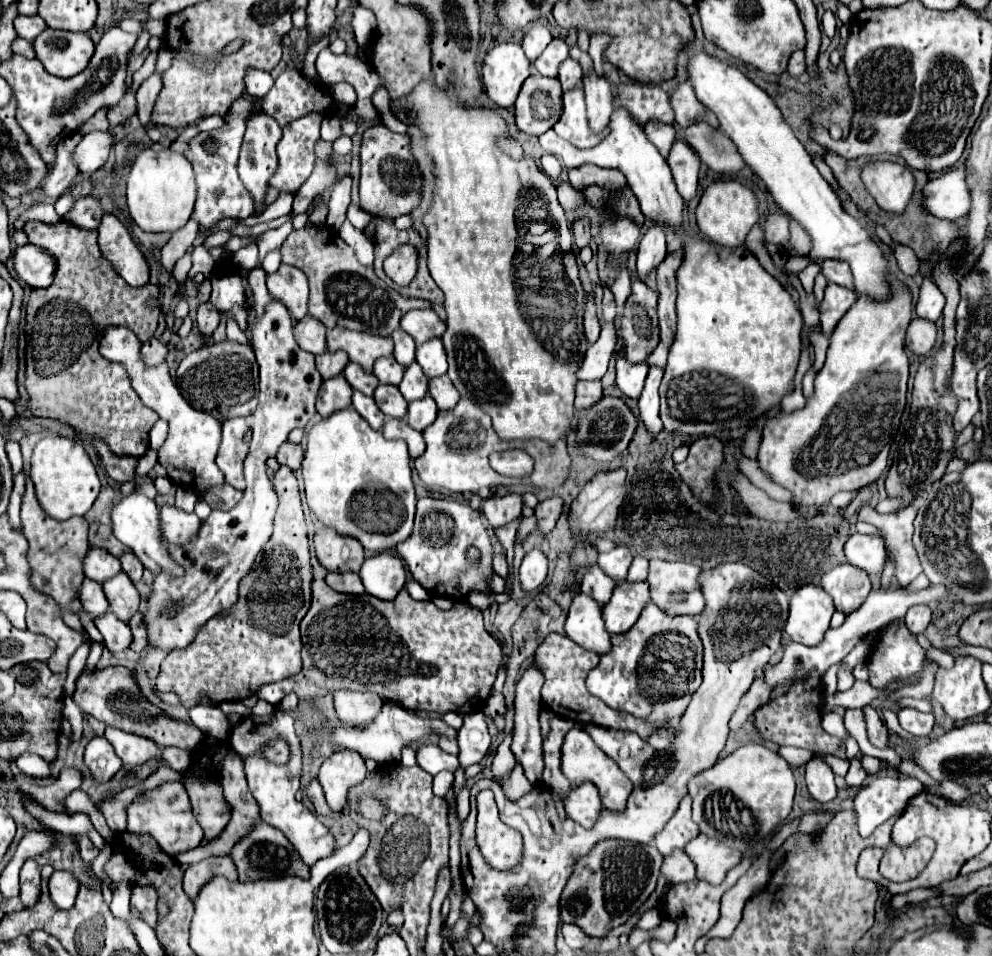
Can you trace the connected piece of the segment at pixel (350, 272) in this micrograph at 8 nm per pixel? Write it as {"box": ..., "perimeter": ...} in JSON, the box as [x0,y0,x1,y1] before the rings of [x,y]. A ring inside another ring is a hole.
{"box":[282,226,432,336],"perimeter":[[[312,226],[294,230],[286,242],[282,244],[282,262],[300,268],[310,280],[310,300],[308,314],[324,322],[326,328],[334,328],[340,320],[342,328],[348,330],[364,330],[376,336],[390,336],[400,328],[400,318],[408,310],[432,308],[430,302],[420,298],[404,298],[390,286],[386,286],[372,270],[372,266],[362,266],[356,260],[356,254],[346,242],[338,236],[338,232],[330,226]],[[306,236],[320,236],[320,242],[308,240]],[[294,248],[304,248],[306,256],[296,258]]]}

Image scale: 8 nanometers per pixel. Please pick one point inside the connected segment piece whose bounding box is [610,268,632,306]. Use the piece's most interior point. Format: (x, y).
(621, 288)

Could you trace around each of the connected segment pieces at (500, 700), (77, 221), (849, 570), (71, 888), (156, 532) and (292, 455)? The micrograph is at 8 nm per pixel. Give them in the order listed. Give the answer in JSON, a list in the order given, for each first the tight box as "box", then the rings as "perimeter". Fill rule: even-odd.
[{"box":[482,692,506,718],"perimeter":[[[492,692],[492,696],[486,698],[486,704],[482,708],[482,712],[490,718],[496,718],[496,716],[504,716],[506,714],[506,700],[502,696],[502,692]]]},{"box":[64,195,104,230],"perimeter":[[[87,195],[78,199],[78,202],[72,206],[72,210],[64,216],[64,220],[82,230],[94,230],[98,228],[102,216],[104,216],[104,210],[100,208],[100,202]]]},{"box":[822,564,872,616],"perimeter":[[[840,564],[822,576],[822,588],[832,596],[836,610],[848,616],[862,606],[872,584],[864,570],[852,564]]]},{"box":[48,872,78,910],"perimeter":[[[54,872],[50,876],[50,882],[48,882],[48,888],[50,888],[50,898],[52,902],[60,908],[60,910],[68,910],[74,900],[76,900],[76,894],[78,894],[78,880],[68,874],[68,872]]]},{"box":[112,492,184,576],"perimeter":[[[132,492],[130,496],[124,496],[120,502],[116,502],[116,506],[112,508],[114,534],[122,544],[134,550],[134,554],[140,558],[144,568],[148,568],[152,574],[170,572],[172,576],[182,576],[184,570],[180,568],[180,564],[174,564],[174,560],[170,560],[170,552],[164,544],[164,536],[158,524],[158,512],[160,508],[156,506],[156,502],[150,500],[144,492]]]},{"box":[276,440,304,470],"perimeter":[[[286,440],[286,444],[282,444],[282,448],[280,448],[278,454],[276,454],[278,464],[286,464],[286,466],[290,466],[292,470],[298,470],[298,468],[300,468],[302,458],[304,458],[302,446],[300,446],[300,444],[294,444],[294,442],[290,442],[290,440]]]}]

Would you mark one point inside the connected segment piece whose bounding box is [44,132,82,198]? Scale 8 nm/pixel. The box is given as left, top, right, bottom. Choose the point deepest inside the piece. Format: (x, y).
(62, 174)

